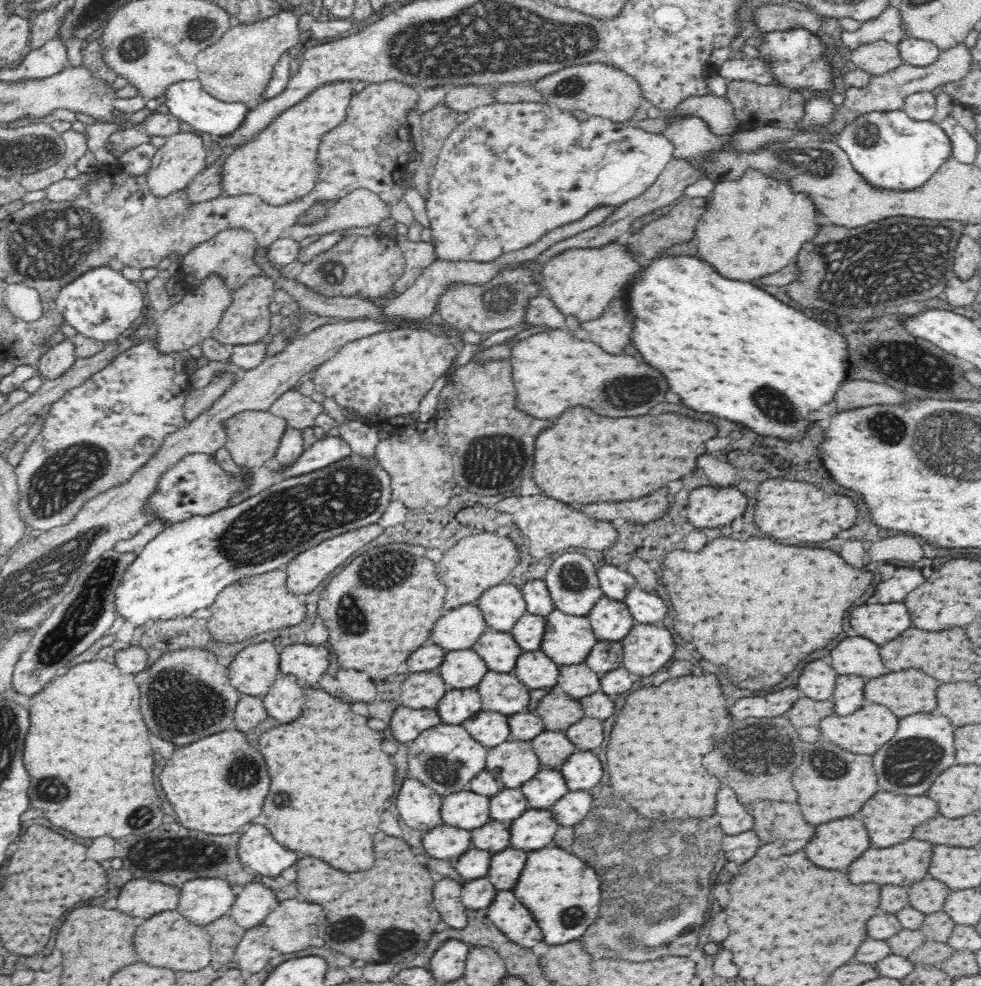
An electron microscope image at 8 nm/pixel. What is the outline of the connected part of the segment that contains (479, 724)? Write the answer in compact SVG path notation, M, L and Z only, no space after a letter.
M478 712L470 722L461 724L472 734L472 738L483 746L494 748L510 740L511 732L508 728L508 716L494 714L494 712Z

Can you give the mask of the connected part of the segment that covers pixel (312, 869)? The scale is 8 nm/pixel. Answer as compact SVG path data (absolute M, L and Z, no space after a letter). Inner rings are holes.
M378 832L374 846L376 864L368 872L344 874L318 858L302 858L298 862L298 880L295 884L306 902L330 906L326 910L326 918L320 922L320 938L326 938L330 948L366 962L400 962L404 960L404 952L406 956L416 956L416 950L426 946L426 938L430 938L430 900L434 880L404 840ZM344 900L348 900L346 910L340 906ZM356 918L366 926L360 936L356 936Z

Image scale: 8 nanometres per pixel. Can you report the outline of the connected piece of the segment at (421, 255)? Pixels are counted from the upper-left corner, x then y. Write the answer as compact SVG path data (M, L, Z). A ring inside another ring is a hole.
M398 234L396 243L405 258L405 273L396 281L393 290L394 294L403 294L416 282L422 271L438 258L431 242L413 242L406 235Z

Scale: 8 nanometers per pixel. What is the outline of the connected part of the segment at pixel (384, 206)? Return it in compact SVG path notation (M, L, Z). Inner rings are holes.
M356 189L329 205L320 220L308 224L294 223L287 235L300 242L309 236L322 236L330 232L377 225L390 215L390 204L374 192Z

